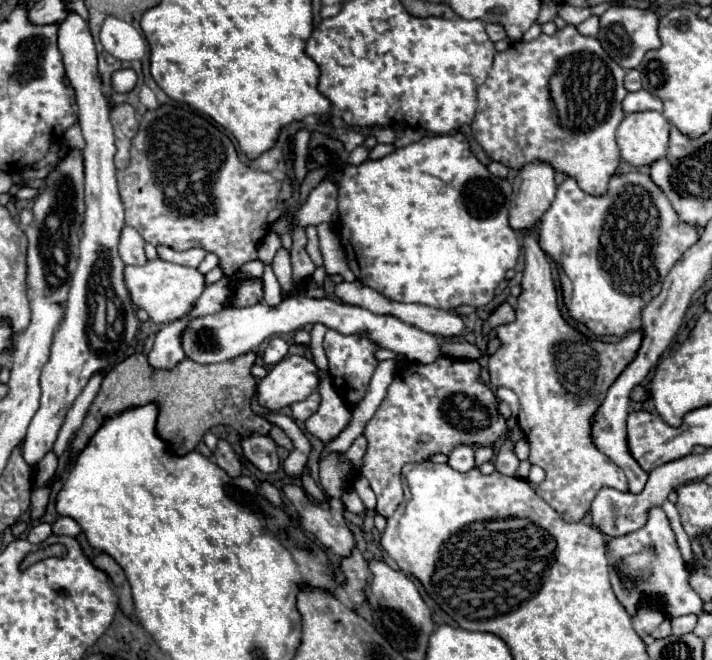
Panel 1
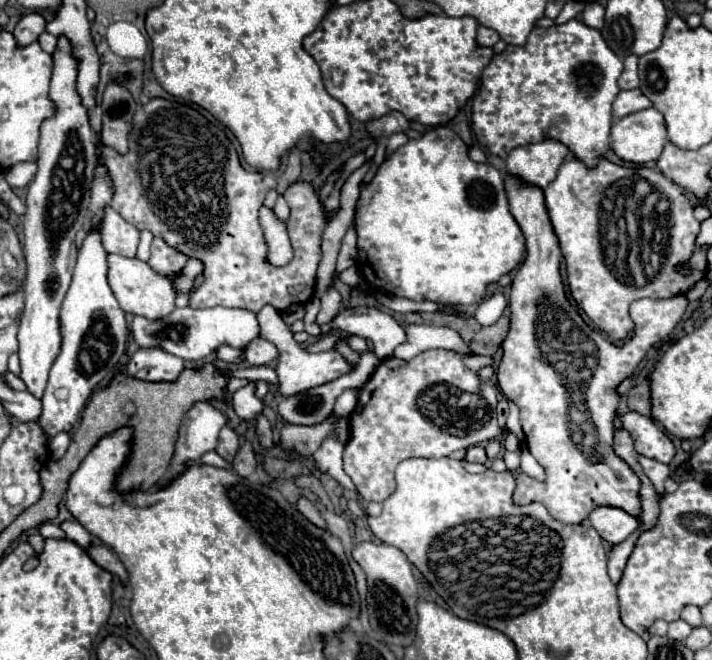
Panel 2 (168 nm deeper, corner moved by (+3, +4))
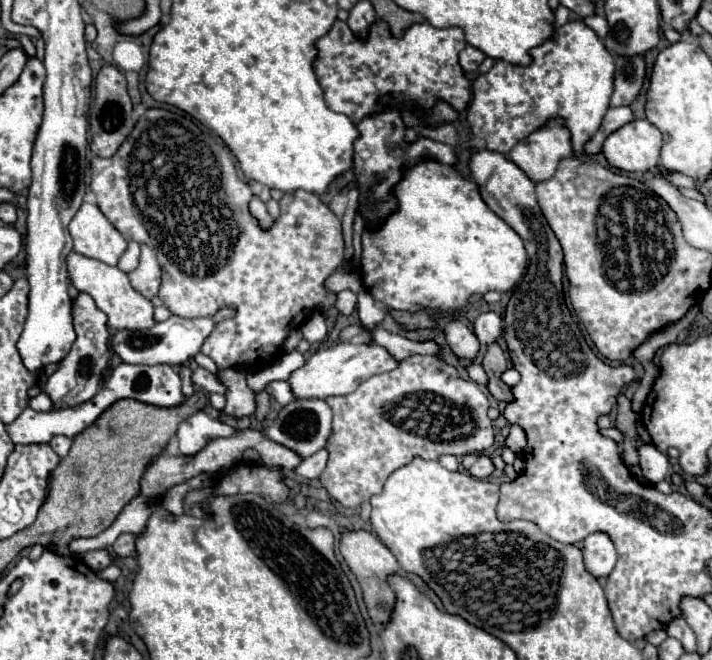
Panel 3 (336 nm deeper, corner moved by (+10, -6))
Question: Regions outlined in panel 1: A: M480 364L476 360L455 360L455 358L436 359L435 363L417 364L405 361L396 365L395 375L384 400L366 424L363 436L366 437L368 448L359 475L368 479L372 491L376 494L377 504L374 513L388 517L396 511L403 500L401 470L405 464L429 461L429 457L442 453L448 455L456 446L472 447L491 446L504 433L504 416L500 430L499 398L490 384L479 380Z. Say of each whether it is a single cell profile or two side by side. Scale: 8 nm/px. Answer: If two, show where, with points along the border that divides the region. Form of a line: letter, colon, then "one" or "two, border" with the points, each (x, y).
A: one

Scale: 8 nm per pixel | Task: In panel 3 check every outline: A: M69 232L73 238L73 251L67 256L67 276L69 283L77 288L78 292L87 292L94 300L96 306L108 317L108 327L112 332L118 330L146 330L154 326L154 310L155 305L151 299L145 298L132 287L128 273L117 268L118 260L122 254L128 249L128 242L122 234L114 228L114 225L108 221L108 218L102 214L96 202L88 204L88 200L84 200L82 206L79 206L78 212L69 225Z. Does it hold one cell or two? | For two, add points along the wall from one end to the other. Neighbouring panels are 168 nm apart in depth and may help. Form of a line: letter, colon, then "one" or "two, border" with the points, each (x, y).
A: two, border (73, 251), (95, 259), (116, 266)

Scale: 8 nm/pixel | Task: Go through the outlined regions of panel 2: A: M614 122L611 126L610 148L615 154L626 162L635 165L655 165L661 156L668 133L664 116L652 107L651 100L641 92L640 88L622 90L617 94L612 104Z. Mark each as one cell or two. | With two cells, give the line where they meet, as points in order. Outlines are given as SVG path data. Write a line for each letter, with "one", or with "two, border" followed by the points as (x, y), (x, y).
A: two, border (651, 107), (633, 111), (614, 120)

